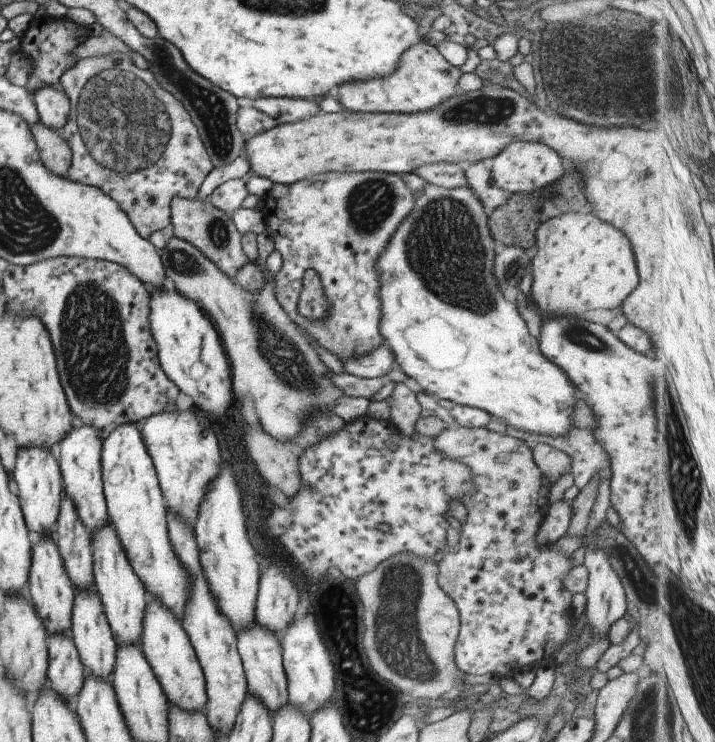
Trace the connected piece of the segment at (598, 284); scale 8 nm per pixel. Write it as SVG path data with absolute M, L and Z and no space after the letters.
M571 212L543 222L536 229L535 244L538 249L530 261L534 282L529 299L541 315L574 314L582 317L584 312L591 310L610 311L620 306L626 294L632 292L638 284L636 260L628 238L608 222L596 218L594 214Z

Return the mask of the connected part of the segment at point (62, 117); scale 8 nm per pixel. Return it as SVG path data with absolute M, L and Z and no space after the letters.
M42 86L33 94L33 101L44 126L60 132L70 116L70 100L60 86Z

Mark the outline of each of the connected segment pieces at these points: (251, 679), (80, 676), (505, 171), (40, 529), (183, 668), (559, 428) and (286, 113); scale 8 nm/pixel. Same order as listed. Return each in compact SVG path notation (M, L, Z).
M255 620L250 628L238 632L237 646L250 694L258 702L262 702L262 706L266 706L266 710L270 714L280 712L286 706L286 702L289 701L287 676L283 665L283 650L280 639L276 638L274 632L260 626Z
M69 634L49 636L47 679L50 680L54 694L66 702L74 702L84 686L85 670L80 654Z
M514 141L510 146L506 146L506 150L502 150L498 156L494 156L491 160L490 174L492 174L493 183L502 190L508 190L511 193L528 194L546 188L552 182L556 182L558 178L562 178L566 172L558 152L554 152L552 148L544 146L540 142Z
M34 446L34 448L18 450L15 468L10 476L18 486L18 502L30 534L40 537L53 536L56 520L60 516L60 502L63 495L62 473L53 449Z
M148 595L148 600L142 622L141 642L146 660L150 663L150 668L154 671L170 703L190 714L202 713L208 702L206 680L189 636L184 630L183 622L180 622L178 616L170 614L170 610L162 606L158 598L151 598Z
M426 184L420 190L420 196L414 196L414 208L402 224L396 228L392 234L386 250L382 250L376 268L380 274L380 302L382 302L382 318L380 322L380 334L384 338L385 344L391 348L394 354L394 362L402 368L402 372L416 380L422 388L422 392L444 398L455 402L456 405L474 406L484 412L488 412L494 418L502 418L506 424L510 424L516 430L524 430L528 434L540 434L540 436L566 436L568 430L572 428L572 410L578 392L566 372L562 372L558 366L550 362L540 350L539 340L528 331L526 322L520 316L518 307L514 302L508 302L502 291L498 288L498 281L494 276L494 259L499 249L498 244L490 234L488 219L489 215L480 202L480 198L474 194L470 186L460 186L460 188L446 188L435 184Z
M286 97L256 98L253 107L278 120L280 124L302 121L320 112L318 104L313 100Z

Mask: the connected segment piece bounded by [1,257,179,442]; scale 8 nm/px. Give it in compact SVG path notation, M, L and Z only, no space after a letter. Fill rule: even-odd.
M58 257L26 266L9 264L2 274L1 282L3 292L7 298L6 308L8 308L12 314L16 314L16 316L36 316L36 318L40 318L42 324L46 326L46 330L48 330L48 334L50 334L50 342L52 342L52 346L54 346L60 384L62 384L62 390L66 393L70 410L74 416L76 416L77 422L82 425L90 424L90 426L94 426L96 432L100 434L102 442L110 436L110 432L112 432L116 426L122 426L122 424L128 424L128 422L140 425L143 421L148 420L150 416L154 416L154 414L178 410L178 387L164 374L160 366L157 345L155 344L152 330L150 330L150 298L152 298L152 291L145 287L142 282L138 282L138 278L136 278L134 274L130 274L130 270L126 270L124 266L118 266L118 264L112 264L112 262L103 260Z

